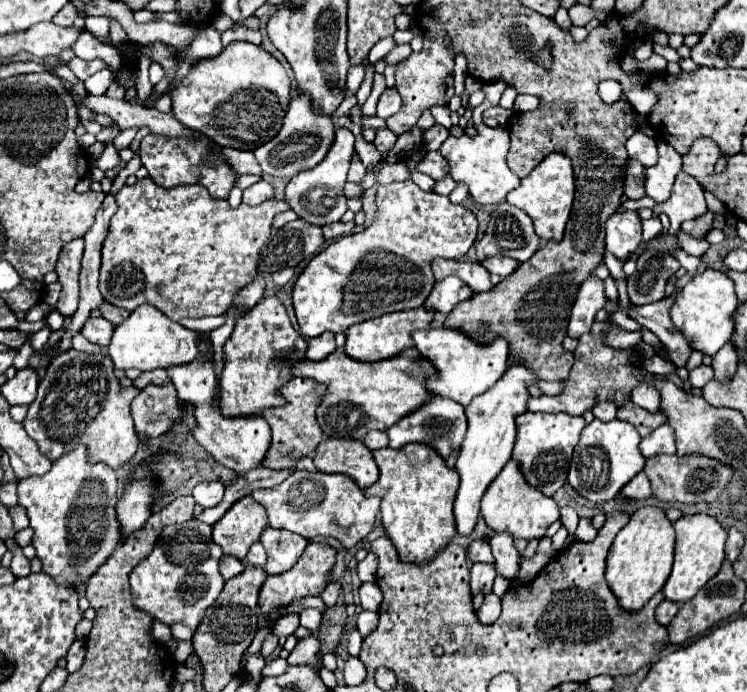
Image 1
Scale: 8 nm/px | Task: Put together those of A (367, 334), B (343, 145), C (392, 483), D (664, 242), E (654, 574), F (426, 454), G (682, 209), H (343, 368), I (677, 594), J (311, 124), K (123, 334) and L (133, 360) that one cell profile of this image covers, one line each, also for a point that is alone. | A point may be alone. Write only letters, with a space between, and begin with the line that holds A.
A
B
C F
D
E
G
H
I
J
K L

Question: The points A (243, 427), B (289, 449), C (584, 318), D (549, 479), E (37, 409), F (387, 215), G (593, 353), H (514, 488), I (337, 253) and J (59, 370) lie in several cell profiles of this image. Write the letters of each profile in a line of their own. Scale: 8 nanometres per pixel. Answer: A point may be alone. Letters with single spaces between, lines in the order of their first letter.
A
B
C
D
E J
F I
G
H

